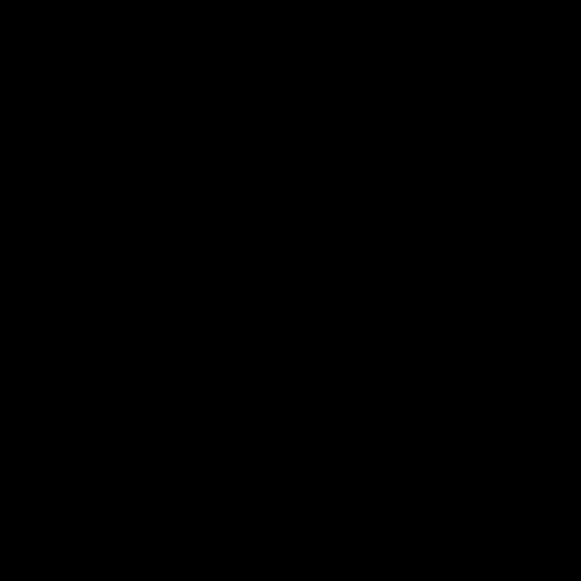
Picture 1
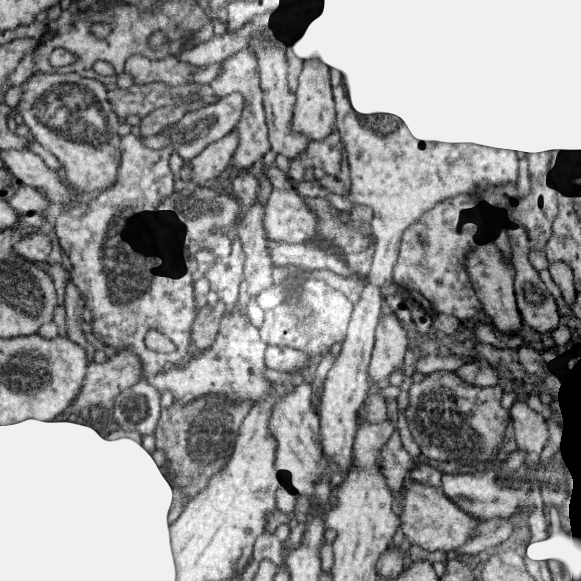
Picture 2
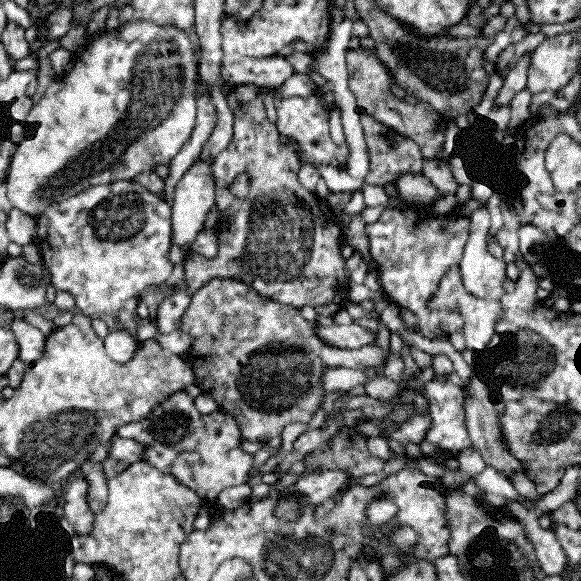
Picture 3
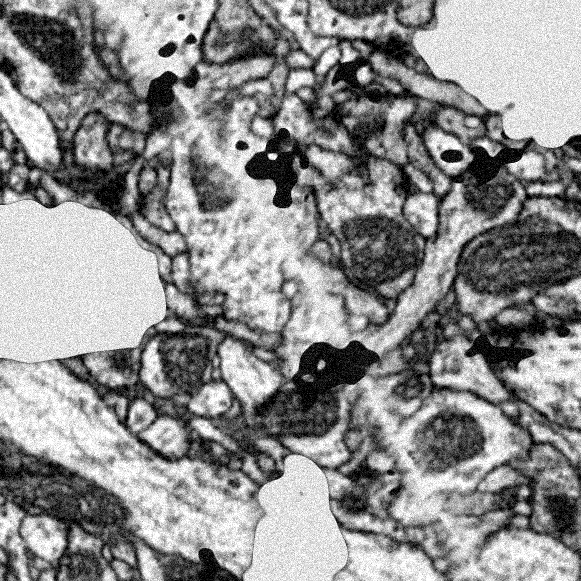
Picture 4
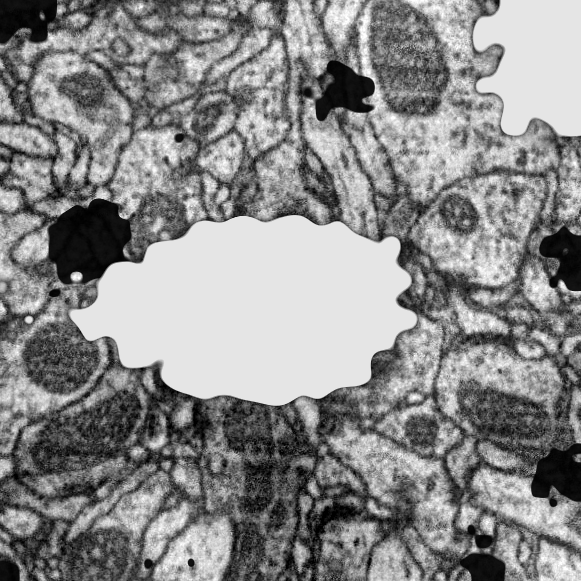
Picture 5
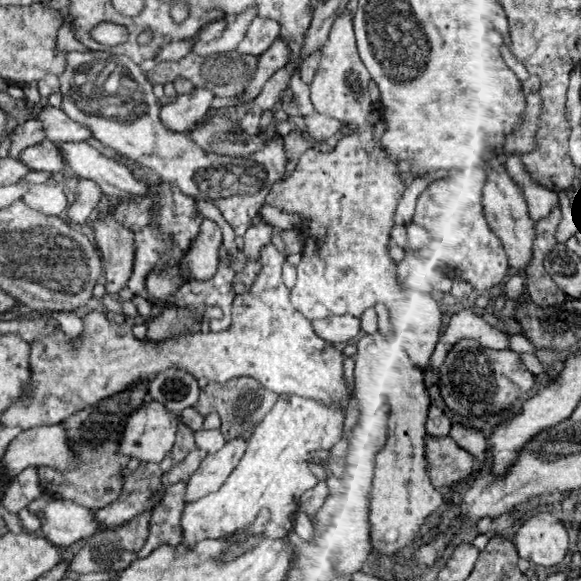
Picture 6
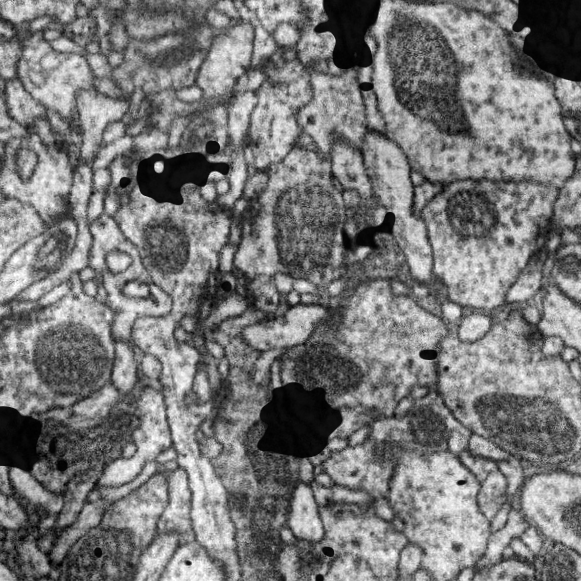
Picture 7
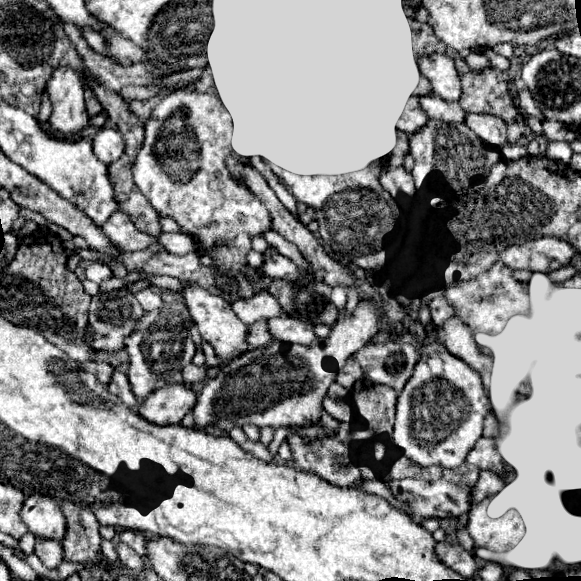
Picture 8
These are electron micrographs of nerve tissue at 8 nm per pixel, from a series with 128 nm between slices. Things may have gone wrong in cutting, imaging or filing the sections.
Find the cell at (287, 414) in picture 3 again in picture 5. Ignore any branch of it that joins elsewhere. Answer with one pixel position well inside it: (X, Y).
(418, 341)

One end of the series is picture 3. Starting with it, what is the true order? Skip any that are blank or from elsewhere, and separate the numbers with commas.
3, 7, 5, 2, 6, 4, 8

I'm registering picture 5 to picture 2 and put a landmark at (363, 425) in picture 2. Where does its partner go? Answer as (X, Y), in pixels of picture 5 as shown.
(400, 395)

